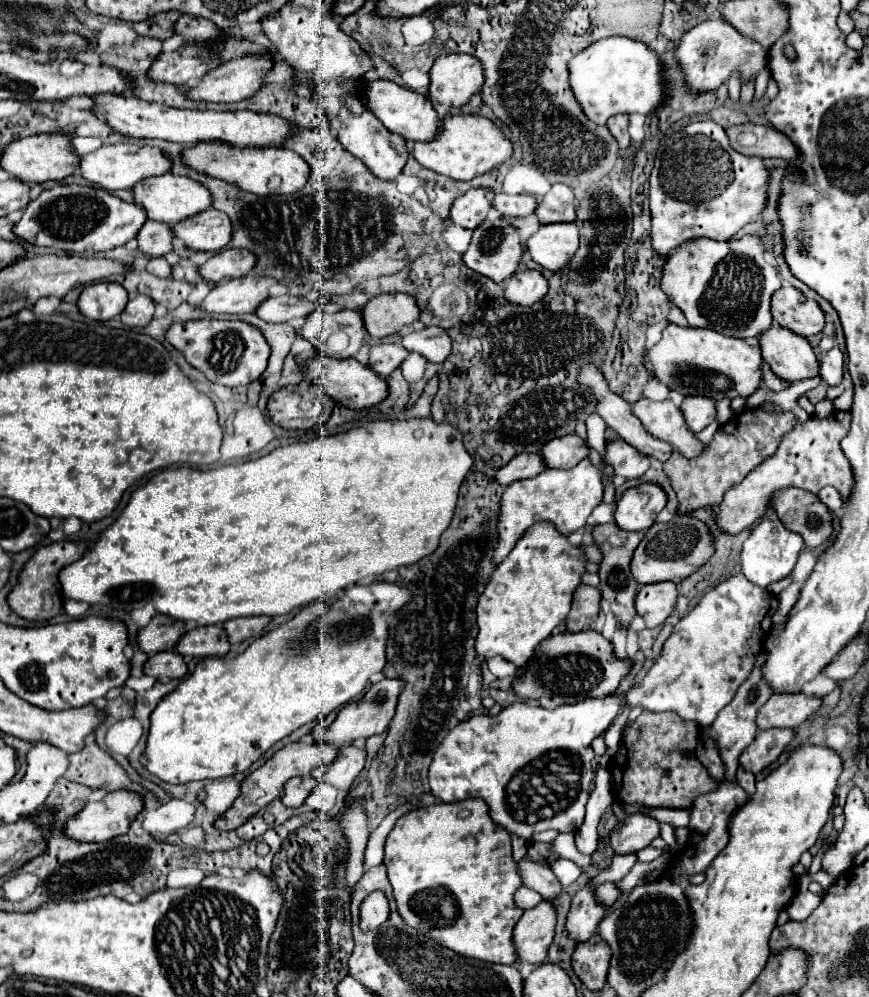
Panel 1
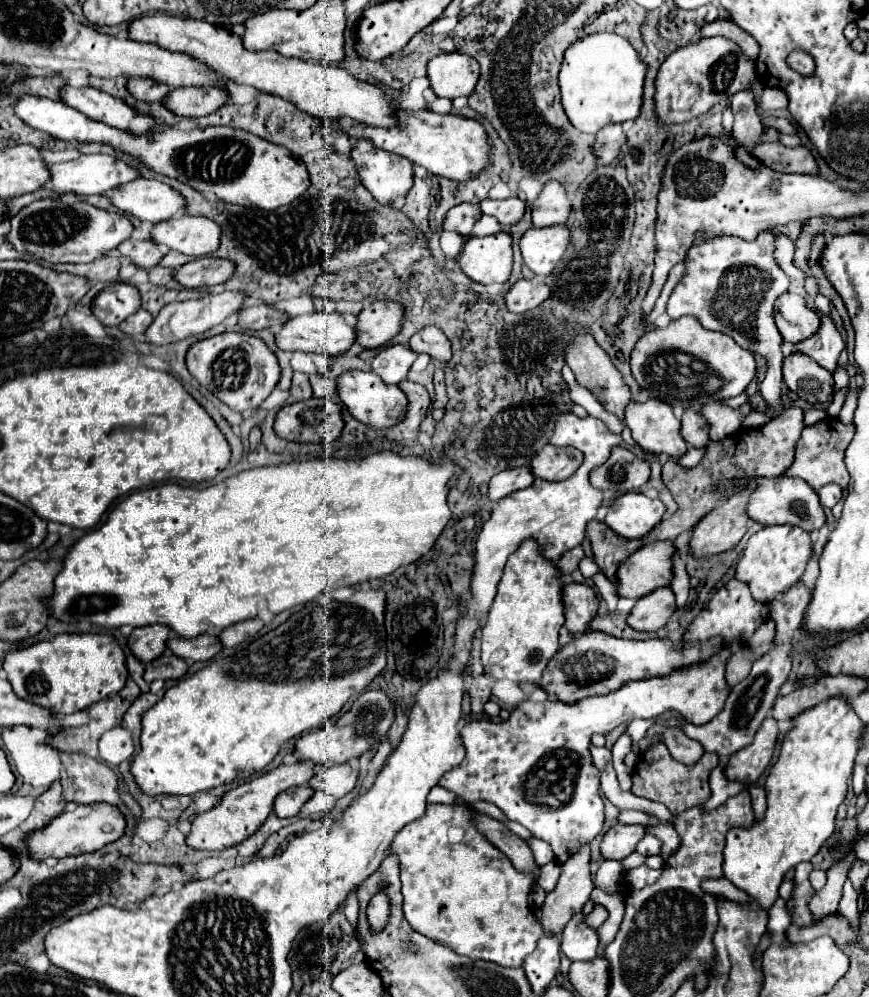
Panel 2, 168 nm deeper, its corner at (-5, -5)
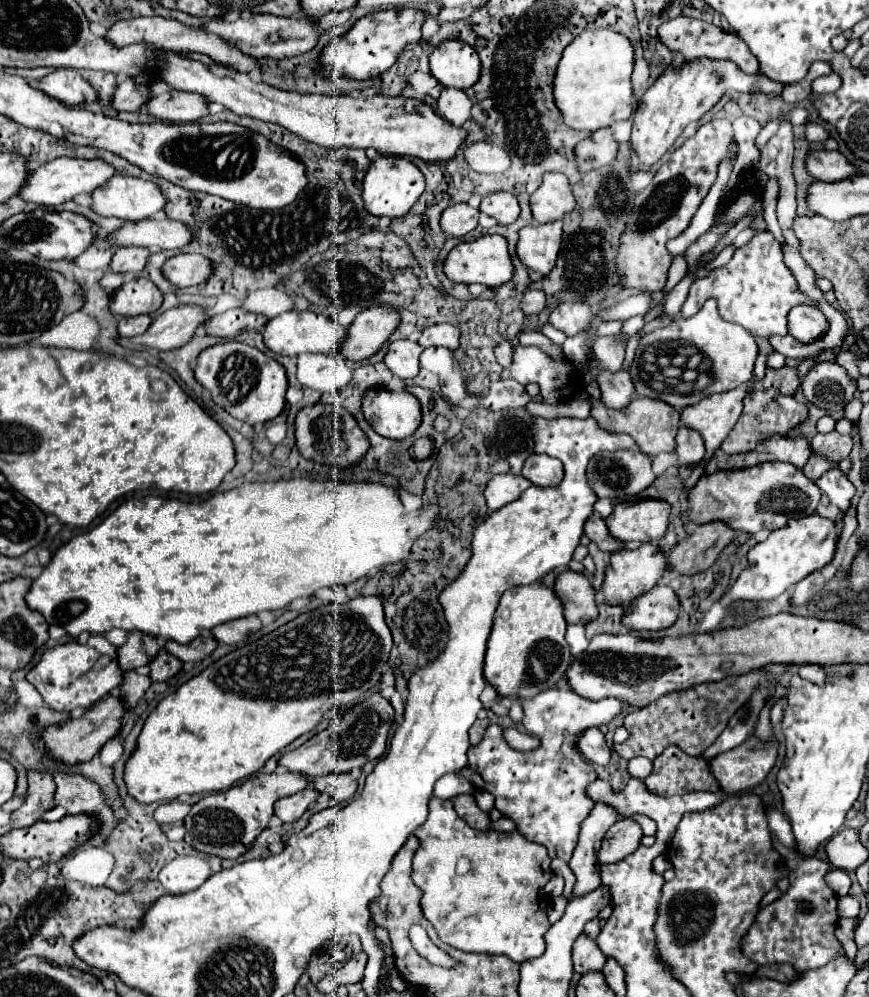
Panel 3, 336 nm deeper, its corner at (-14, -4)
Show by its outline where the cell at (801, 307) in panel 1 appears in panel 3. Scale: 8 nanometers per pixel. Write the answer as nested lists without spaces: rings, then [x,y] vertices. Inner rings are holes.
[[[798,305],[790,309],[788,315],[788,331],[802,343],[810,343],[826,333],[828,321],[820,309],[812,305]]]

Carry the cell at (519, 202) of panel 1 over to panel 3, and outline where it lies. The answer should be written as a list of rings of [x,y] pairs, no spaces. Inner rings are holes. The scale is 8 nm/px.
[[[498,191],[498,193],[486,195],[482,199],[480,211],[494,217],[500,225],[510,225],[510,223],[514,223],[518,219],[520,205],[518,205],[518,199],[512,193]]]

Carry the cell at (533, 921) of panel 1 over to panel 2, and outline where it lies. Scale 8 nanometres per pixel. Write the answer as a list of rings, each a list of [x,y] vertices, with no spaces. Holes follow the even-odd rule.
[[[589,844],[581,846],[573,856],[569,856],[563,864],[561,864],[561,876],[559,876],[559,882],[555,886],[555,890],[551,894],[547,894],[547,900],[545,900],[545,906],[537,912],[537,918],[539,922],[543,924],[543,930],[545,932],[551,932],[551,934],[561,934],[561,930],[565,928],[567,920],[575,914],[581,912],[583,904],[589,900],[589,894],[593,890],[593,880],[591,880],[591,874],[589,874],[589,860],[591,860],[591,850],[589,850]]]

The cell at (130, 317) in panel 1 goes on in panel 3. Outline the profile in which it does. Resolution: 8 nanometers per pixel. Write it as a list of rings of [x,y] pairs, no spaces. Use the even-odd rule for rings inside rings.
[[[138,315],[138,317],[122,317],[118,323],[118,331],[122,337],[134,337],[142,335],[152,323],[150,315]]]

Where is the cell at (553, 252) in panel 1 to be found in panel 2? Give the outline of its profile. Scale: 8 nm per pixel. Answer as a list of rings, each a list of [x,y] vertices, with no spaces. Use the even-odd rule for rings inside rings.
[[[563,224],[535,228],[531,226],[521,236],[521,256],[523,264],[529,266],[539,276],[549,276],[557,262],[561,260],[565,248],[569,244],[569,228]]]

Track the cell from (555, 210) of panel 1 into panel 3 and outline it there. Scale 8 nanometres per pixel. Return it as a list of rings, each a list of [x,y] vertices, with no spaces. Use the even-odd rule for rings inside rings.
[[[546,173],[542,185],[530,195],[530,209],[538,223],[558,221],[574,209],[576,201],[566,175]]]

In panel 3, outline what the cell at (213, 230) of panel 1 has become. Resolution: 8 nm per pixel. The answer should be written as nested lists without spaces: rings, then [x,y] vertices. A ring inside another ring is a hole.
[[[144,219],[136,223],[126,223],[112,235],[112,243],[126,247],[138,245],[150,251],[162,249],[182,249],[194,241],[194,231],[186,223],[176,219]]]

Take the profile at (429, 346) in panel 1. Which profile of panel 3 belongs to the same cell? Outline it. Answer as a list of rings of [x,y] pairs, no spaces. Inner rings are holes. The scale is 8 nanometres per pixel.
[[[436,323],[422,331],[418,343],[422,347],[442,345],[442,347],[448,347],[450,351],[456,351],[460,347],[460,331],[452,323]]]

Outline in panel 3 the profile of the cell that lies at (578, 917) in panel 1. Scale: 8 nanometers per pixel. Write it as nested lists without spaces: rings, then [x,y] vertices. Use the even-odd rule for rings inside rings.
[[[582,933],[572,947],[572,959],[574,959],[574,971],[586,973],[586,971],[600,971],[606,963],[606,955],[598,951],[596,941],[590,939],[586,933]]]

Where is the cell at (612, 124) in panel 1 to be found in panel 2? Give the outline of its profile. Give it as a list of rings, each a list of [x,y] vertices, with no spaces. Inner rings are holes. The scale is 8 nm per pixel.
[[[609,124],[601,128],[591,144],[591,152],[597,156],[599,164],[611,164],[619,156],[619,148],[625,142],[625,132],[619,124]]]

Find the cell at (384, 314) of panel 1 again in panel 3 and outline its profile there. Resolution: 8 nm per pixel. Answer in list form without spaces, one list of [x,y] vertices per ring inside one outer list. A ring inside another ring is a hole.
[[[370,307],[348,327],[346,339],[338,351],[346,359],[368,359],[390,339],[398,325],[400,313],[394,307]]]

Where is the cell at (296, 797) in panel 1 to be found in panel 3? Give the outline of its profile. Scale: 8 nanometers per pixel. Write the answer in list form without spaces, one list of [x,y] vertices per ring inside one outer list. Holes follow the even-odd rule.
[[[308,787],[308,789],[302,789],[290,797],[284,797],[280,801],[276,801],[276,815],[284,821],[284,823],[292,823],[296,821],[306,809],[310,803],[314,803],[316,799],[320,797],[318,791],[314,791],[314,787]]]

